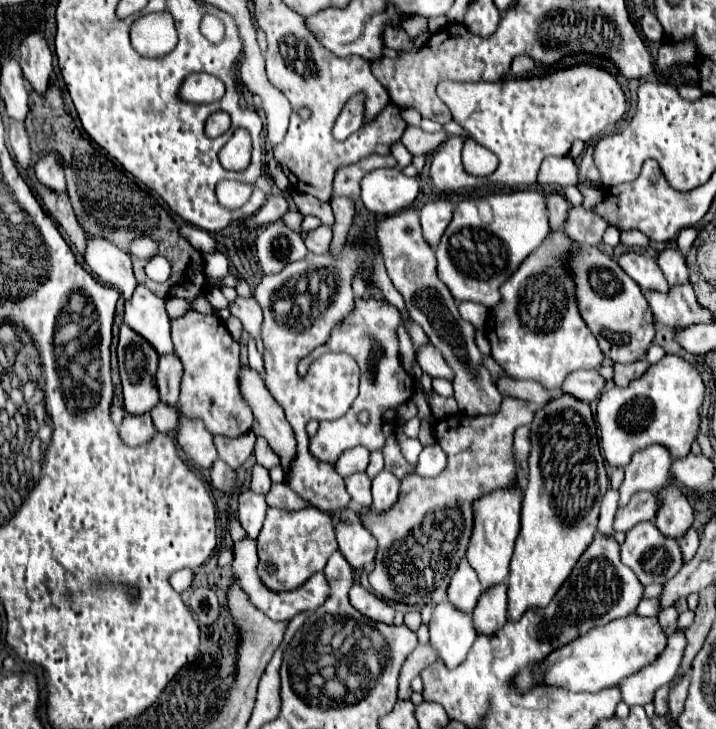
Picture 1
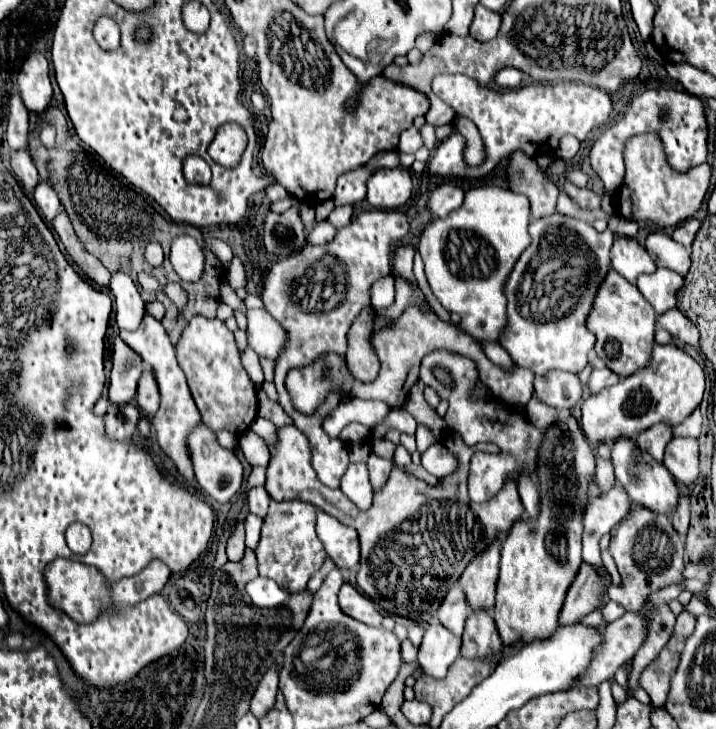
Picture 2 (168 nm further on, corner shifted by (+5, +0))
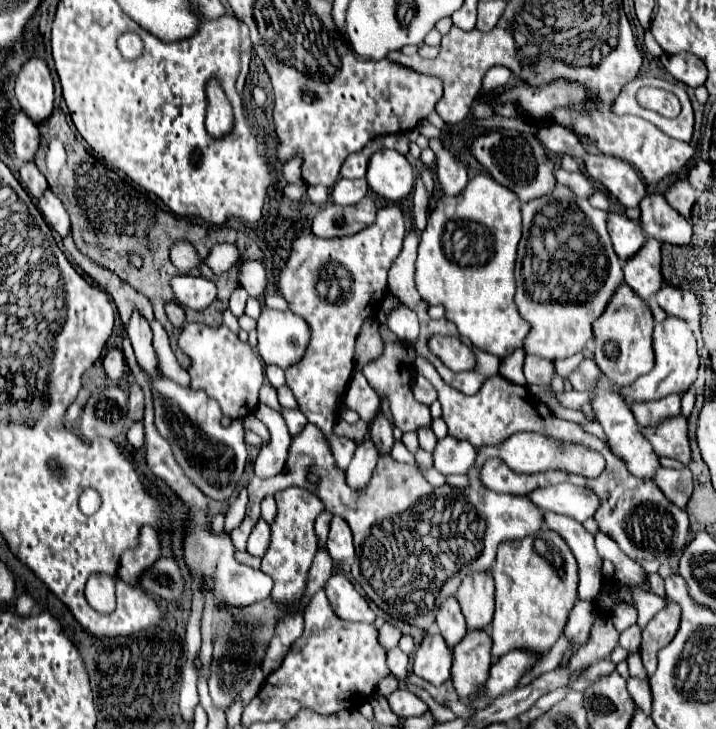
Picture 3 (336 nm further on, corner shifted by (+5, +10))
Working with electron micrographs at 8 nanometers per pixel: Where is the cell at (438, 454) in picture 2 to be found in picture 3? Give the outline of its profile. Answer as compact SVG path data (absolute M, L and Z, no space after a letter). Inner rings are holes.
M445 436L433 450L433 466L441 474L467 474L475 462L475 448L469 442Z

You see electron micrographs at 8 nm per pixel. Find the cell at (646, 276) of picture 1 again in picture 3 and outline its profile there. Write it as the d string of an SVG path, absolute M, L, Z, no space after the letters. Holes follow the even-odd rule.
M611 212L609 214L609 222L607 222L607 230L615 248L615 254L619 256L621 262L627 262L627 258L635 256L647 242L647 238L643 236L641 224L635 220L629 220L623 214Z

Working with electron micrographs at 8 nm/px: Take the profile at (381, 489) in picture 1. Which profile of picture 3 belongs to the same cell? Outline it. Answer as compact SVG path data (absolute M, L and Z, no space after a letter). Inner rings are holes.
M377 416L371 430L369 430L371 442L375 442L379 456L385 456L393 448L393 426L385 416Z

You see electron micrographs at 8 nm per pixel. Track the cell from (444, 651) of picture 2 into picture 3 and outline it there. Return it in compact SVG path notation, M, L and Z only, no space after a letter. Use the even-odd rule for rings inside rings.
M425 634L413 656L413 672L423 680L439 686L451 674L451 650L443 636Z

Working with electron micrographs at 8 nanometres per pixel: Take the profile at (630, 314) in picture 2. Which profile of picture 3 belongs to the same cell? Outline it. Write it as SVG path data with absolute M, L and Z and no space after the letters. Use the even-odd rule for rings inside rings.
M625 282L619 284L607 310L599 320L593 322L595 334L595 362L601 372L611 378L617 386L627 386L641 374L647 374L655 364L655 354L651 350L651 330L653 330L653 314L643 298L635 294Z

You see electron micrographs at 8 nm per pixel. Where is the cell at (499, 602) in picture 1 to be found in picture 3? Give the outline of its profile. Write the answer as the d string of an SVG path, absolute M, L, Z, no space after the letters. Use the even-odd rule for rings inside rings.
M469 630L453 648L453 668L451 678L459 700L475 694L479 686L487 680L487 670L491 666L491 646L493 640L489 632Z

